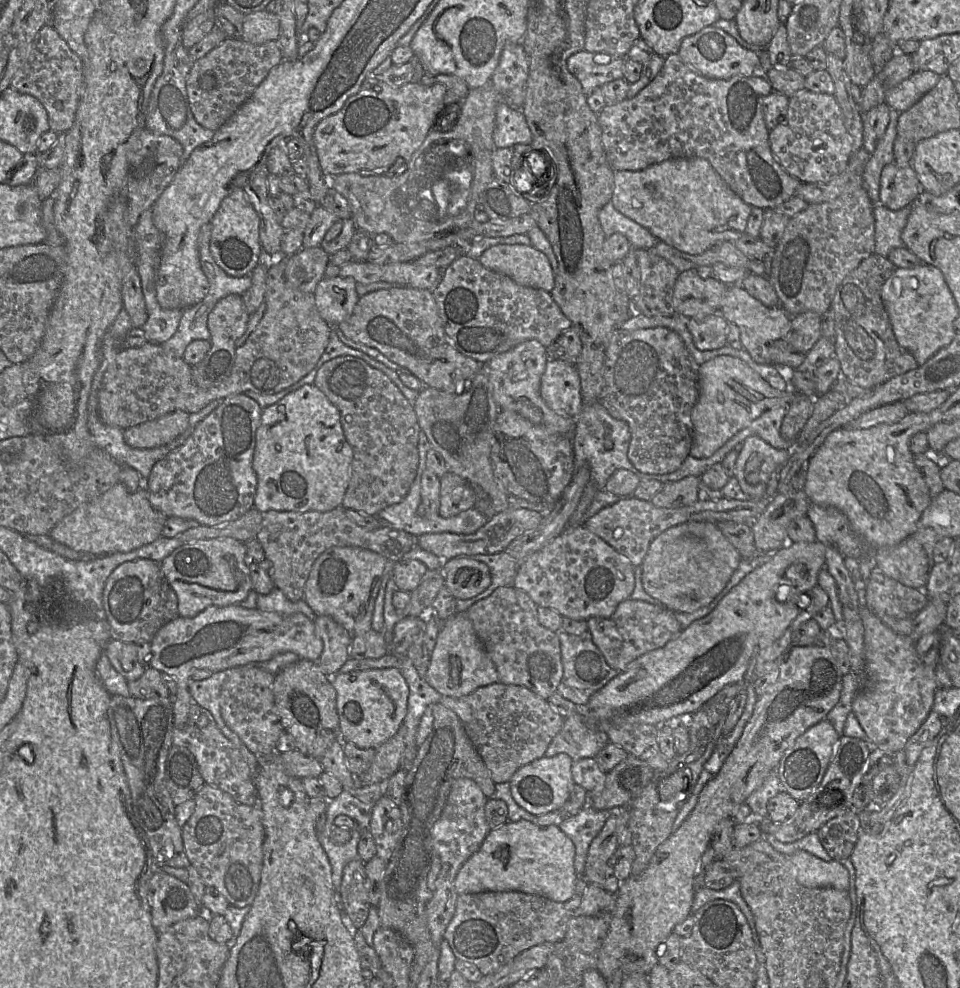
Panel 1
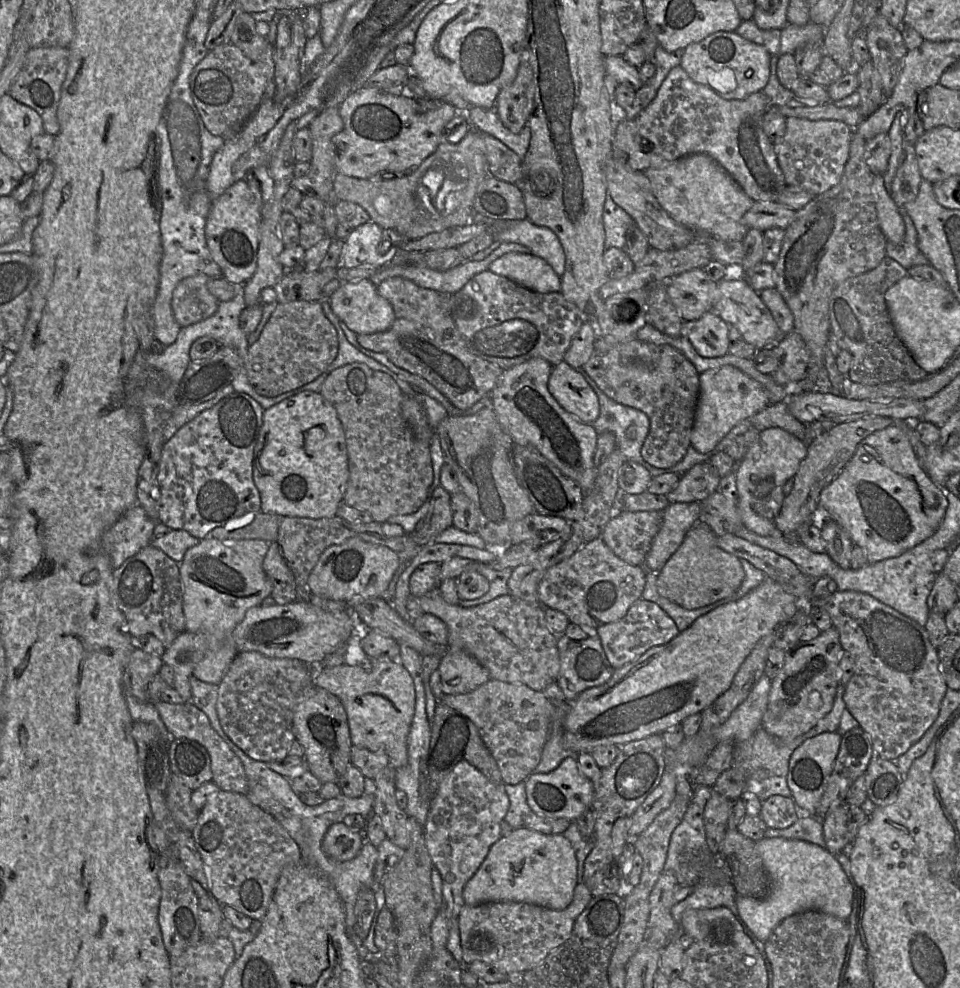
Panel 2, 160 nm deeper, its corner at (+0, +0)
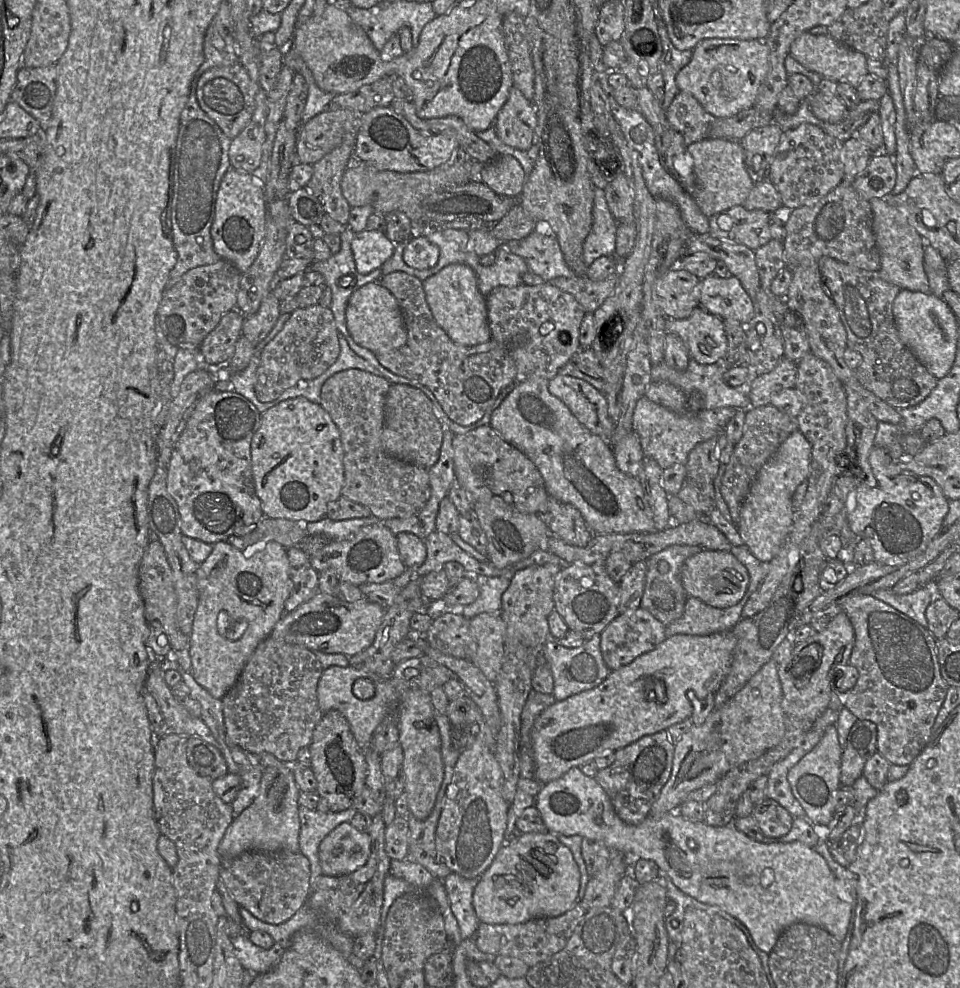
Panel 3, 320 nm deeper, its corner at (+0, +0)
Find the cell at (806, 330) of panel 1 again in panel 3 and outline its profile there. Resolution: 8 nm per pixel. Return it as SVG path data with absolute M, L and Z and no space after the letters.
M782 357L769 373L759 375L751 385L750 408L770 404L773 394L794 388L797 379L797 363Z

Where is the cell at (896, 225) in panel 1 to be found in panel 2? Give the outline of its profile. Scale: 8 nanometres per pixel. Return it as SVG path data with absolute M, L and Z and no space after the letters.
M901 210L901 215L905 223L904 239L900 244L887 241L886 256L907 270L913 266L930 264L917 246L917 232L911 217L904 210Z

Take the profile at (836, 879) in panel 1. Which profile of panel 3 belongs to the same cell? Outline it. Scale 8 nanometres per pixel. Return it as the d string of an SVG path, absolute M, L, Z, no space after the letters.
M573 767L568 770L563 776L560 778L553 780L541 788L537 796L535 797L534 806L538 809L541 818L550 833L555 835L565 835L565 836L573 836L579 835L581 837L585 837L591 840L600 841L605 844L609 849L616 849L621 851L626 855L626 857L632 857L633 862L638 859L648 859L654 861L662 873L668 875L673 883L684 893L692 896L696 900L710 904L717 905L724 911L728 912L733 917L737 918L741 921L746 928L749 930L755 944L759 949L769 954L780 934L790 925L794 923L806 923L810 925L815 925L825 929L829 932L836 940L843 943L846 933L849 927L849 923L853 916L854 905L856 904L856 886L852 885L851 897L843 899L840 897L839 893L836 891L837 880L835 875L833 874L831 868L829 867L827 861L823 856L821 856L814 847L809 847L801 842L789 842L789 843L763 843L755 841L744 833L737 830L735 826L726 825L722 827L715 827L706 824L704 821L691 821L680 814L675 814L674 812L665 813L661 816L650 816L649 815L638 825L630 825L625 823L623 820L619 818L616 814L614 807L610 801L609 796L605 792L605 790L596 782L596 780L592 777L586 776L579 767Z

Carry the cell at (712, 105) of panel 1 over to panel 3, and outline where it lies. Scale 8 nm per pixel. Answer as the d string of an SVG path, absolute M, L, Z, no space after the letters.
M684 91L677 93L665 114L670 125L683 135L687 146L708 138L716 119L691 94Z

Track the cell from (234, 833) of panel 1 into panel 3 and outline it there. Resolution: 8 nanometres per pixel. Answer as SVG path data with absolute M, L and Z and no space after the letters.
M247 851L222 863L219 872L219 882L239 907L260 921L274 925L289 920L306 904L310 894L309 879L309 861L301 852Z

